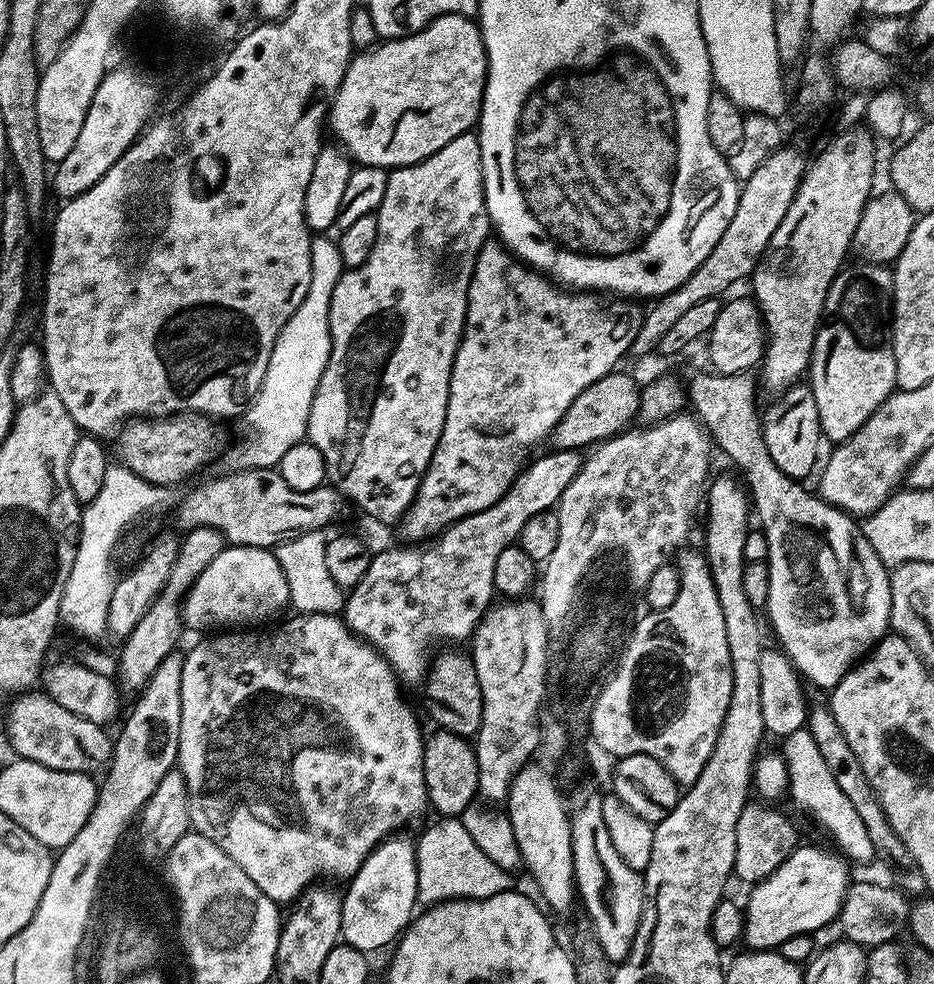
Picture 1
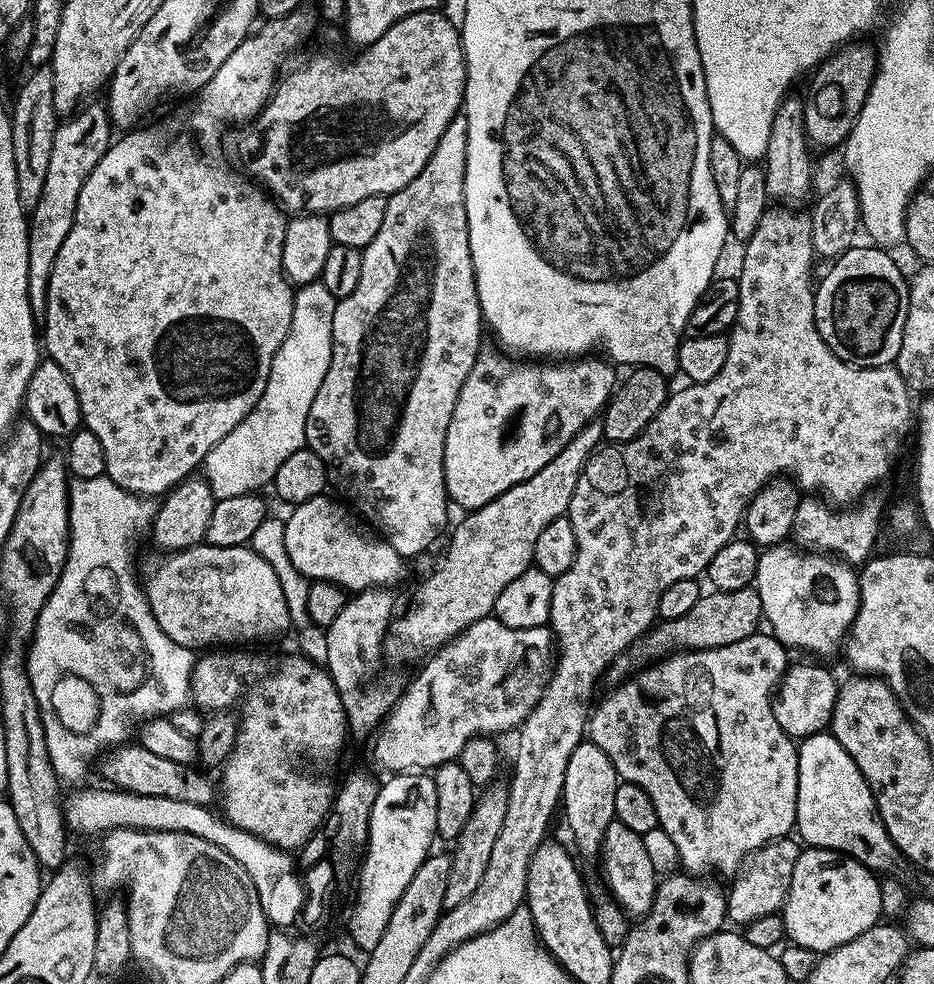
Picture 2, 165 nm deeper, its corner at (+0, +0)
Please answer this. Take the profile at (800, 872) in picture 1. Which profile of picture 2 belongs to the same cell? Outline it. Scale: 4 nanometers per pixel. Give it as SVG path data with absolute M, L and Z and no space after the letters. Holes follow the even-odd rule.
M805 847L794 866L794 874L790 878L790 890L782 909L787 939L793 945L823 954L842 946L843 943L850 942L851 939L858 938L864 930L881 923L880 883L877 873L871 872L866 865L851 860L841 852L831 852L829 848Z

